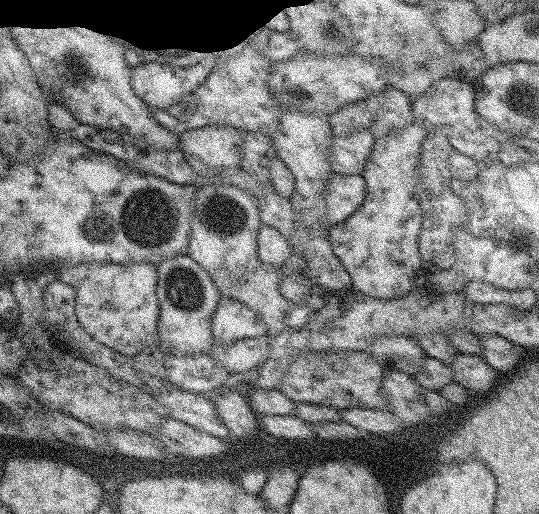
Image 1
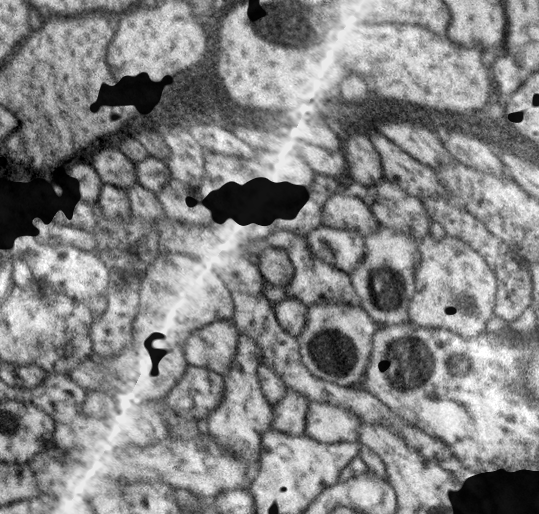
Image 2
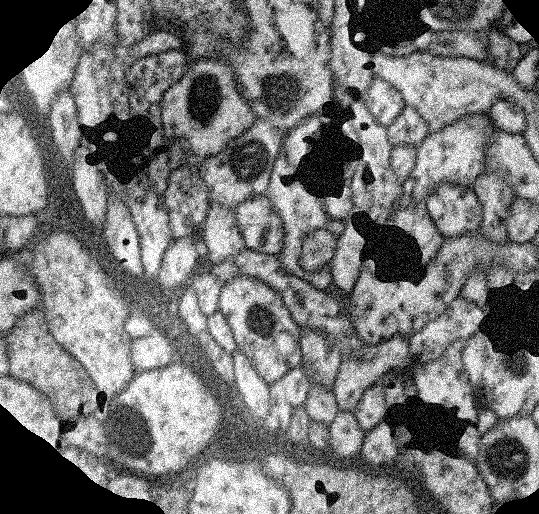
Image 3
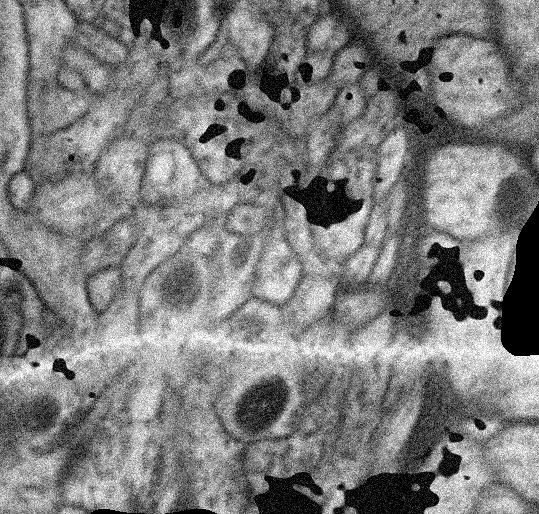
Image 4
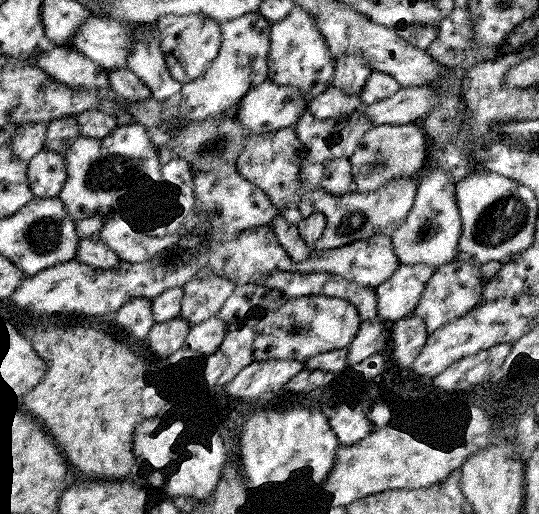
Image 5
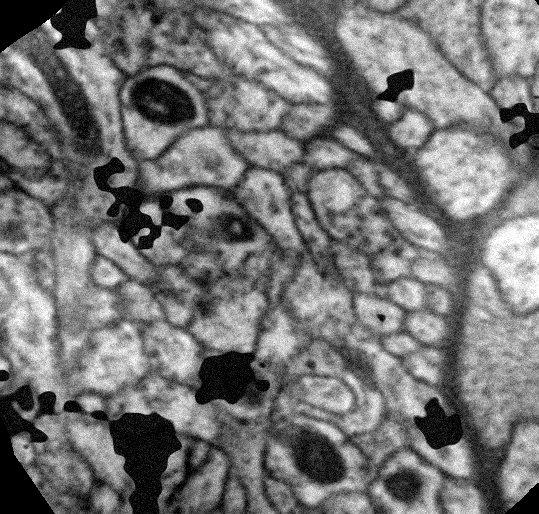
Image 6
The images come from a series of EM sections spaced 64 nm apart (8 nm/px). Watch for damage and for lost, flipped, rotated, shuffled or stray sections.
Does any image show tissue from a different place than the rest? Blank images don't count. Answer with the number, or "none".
none

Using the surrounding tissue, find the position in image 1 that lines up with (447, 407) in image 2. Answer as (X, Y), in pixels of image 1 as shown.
(98, 185)

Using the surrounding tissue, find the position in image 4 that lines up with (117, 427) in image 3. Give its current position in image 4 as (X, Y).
(519, 215)

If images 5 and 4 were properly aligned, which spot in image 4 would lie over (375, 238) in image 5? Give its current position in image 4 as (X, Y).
(252, 282)

